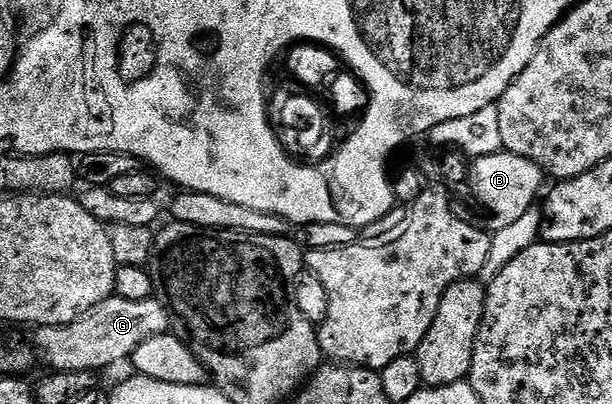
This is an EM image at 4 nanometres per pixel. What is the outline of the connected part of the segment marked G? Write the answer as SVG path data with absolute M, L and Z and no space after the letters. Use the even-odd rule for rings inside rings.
M112 297L97 305L89 315L83 315L64 327L44 327L39 347L47 358L51 371L102 372L102 367L130 360L131 354L145 341L172 330L173 320L162 298L152 297L143 301L129 301Z

